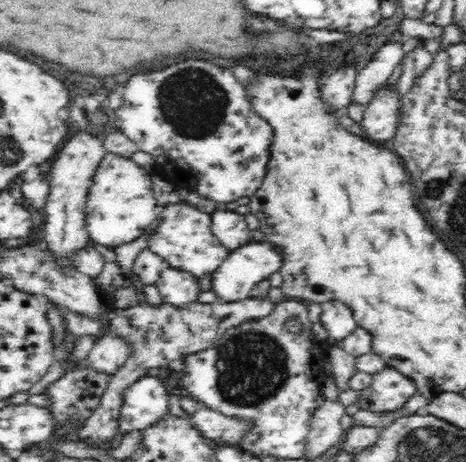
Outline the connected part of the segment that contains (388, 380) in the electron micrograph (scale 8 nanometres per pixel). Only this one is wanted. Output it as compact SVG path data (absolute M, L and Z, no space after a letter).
M387 366L373 375L372 384L359 392L358 401L364 411L396 411L416 390L416 383L410 376Z

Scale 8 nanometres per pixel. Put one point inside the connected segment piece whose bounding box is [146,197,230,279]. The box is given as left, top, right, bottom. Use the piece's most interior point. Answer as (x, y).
(185, 241)

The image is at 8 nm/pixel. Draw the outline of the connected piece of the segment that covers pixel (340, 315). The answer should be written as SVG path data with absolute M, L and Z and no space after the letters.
M328 300L328 302L321 303L321 308L322 313L319 322L337 343L356 328L353 310L342 301Z

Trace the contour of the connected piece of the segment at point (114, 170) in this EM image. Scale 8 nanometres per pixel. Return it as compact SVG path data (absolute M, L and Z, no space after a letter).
M107 152L92 178L90 196L86 202L86 228L89 238L107 248L132 242L144 234L144 230L156 220L156 198L152 194L152 182L144 168L131 158Z

